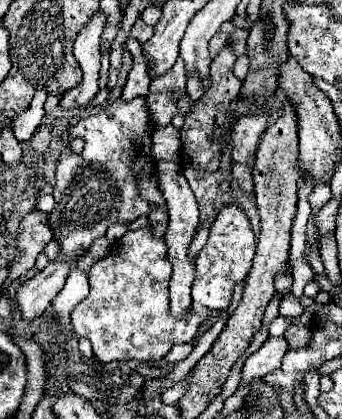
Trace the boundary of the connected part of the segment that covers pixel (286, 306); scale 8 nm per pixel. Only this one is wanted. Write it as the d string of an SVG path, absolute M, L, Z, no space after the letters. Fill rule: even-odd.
M287 295L287 297L281 301L281 305L279 305L279 315L283 315L283 317L297 317L297 315L301 315L303 311L305 311L305 309L301 307L299 301L293 299L293 295Z

